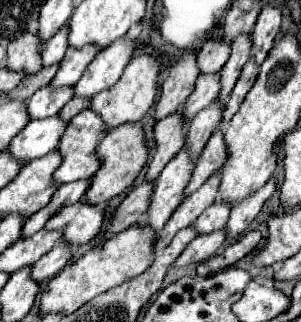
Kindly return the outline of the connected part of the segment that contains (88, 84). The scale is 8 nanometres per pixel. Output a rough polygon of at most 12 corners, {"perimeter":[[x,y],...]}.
{"perimeter":[[134,39],[102,49],[76,83],[76,97],[110,89],[134,55]]}

